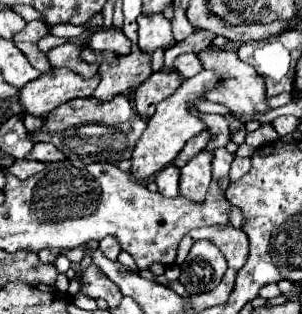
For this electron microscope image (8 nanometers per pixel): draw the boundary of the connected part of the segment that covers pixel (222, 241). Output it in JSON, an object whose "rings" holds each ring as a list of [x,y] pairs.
{"rings":[[[225,225],[225,227],[201,227],[201,229],[193,229],[178,246],[177,257],[175,263],[180,266],[191,245],[197,241],[197,239],[209,239],[211,243],[215,243],[225,259],[227,259],[227,265],[233,267],[233,269],[241,269],[247,261],[247,253],[249,253],[249,239],[245,237],[243,231],[231,227],[231,225]]]}

